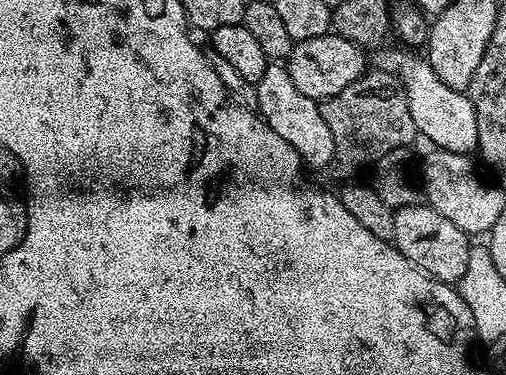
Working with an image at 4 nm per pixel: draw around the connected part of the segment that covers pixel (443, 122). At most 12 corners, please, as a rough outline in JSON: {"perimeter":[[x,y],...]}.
{"perimeter":[[372,49],[368,65],[393,73],[416,131],[434,147],[470,155],[477,116],[470,96],[437,78],[426,57]]}

